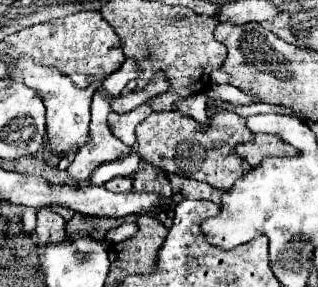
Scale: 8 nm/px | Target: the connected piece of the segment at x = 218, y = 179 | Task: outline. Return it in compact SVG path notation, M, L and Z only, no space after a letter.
M213 103L209 105L213 115L209 117L207 129L201 129L201 123L181 111L167 111L167 113L151 113L143 123L137 127L137 151L143 161L163 167L167 173L177 173L181 177L189 177L195 181L209 183L215 189L229 191L237 179L245 175L243 159L237 155L235 147L239 143L251 141L255 133L247 127L245 117L237 115L235 111L215 109Z

